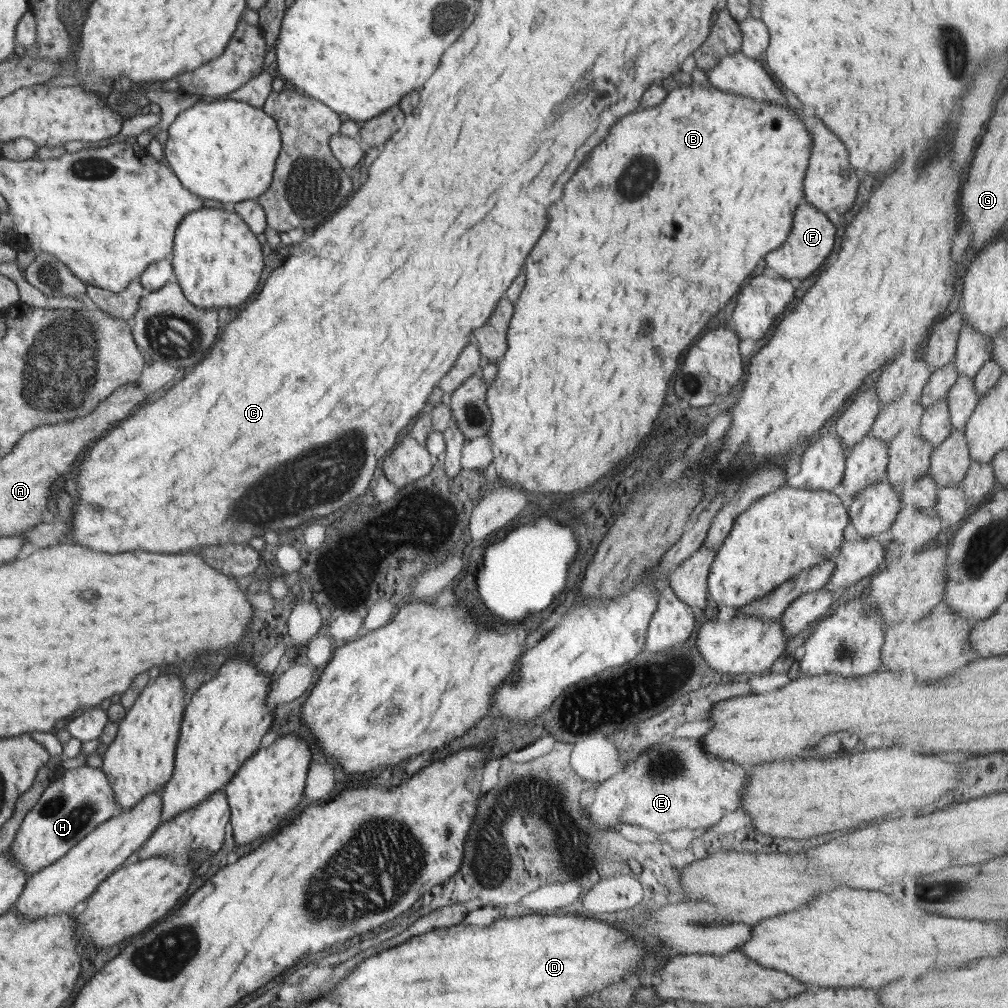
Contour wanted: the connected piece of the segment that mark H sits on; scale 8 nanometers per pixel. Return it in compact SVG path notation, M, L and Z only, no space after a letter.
M83 765L76 769L65 769L62 776L44 789L38 802L22 819L9 845L17 866L27 872L28 878L61 860L87 834L117 813L114 791L102 769Z

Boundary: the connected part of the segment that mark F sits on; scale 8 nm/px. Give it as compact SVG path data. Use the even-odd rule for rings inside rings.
M798 206L796 210L796 216L794 216L794 226L792 226L792 232L788 236L788 239L776 252L770 252L766 256L766 264L778 272L780 277L786 279L799 278L804 280L808 278L810 274L814 274L820 264L825 264L831 258L831 252L834 248L834 238L836 234L836 228L834 224L822 212L818 212L816 208L812 206Z

